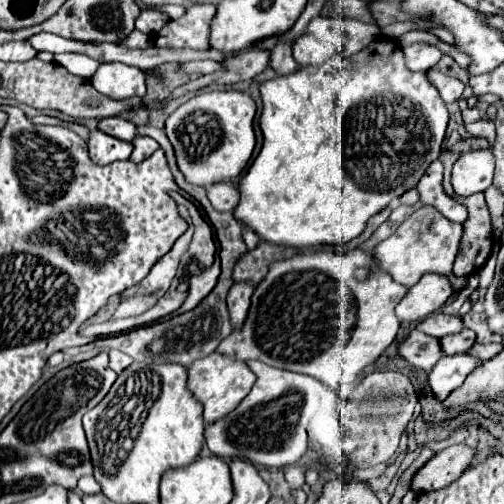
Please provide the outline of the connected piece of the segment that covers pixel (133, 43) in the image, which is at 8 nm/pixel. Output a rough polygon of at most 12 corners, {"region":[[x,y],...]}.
{"region":[[133,30],[125,42],[127,48],[149,48],[153,38]]}

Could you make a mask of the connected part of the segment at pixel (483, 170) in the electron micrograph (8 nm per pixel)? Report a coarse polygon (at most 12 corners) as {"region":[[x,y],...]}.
{"region":[[473,150],[453,166],[459,196],[485,192],[493,182],[491,150]]}

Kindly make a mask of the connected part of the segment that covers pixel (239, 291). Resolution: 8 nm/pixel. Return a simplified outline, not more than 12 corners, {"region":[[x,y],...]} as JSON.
{"region":[[235,282],[227,308],[233,330],[243,326],[251,306],[249,282]]}

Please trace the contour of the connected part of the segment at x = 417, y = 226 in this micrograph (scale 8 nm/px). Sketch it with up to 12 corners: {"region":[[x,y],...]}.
{"region":[[433,206],[413,212],[373,256],[395,282],[413,286],[451,268],[463,226]]}

